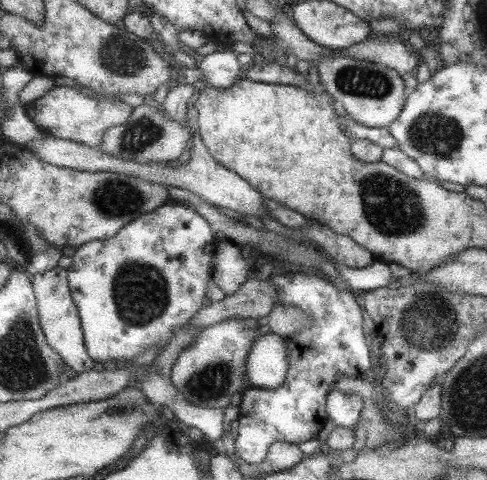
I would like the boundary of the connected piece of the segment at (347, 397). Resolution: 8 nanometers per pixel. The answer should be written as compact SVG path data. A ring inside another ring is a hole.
M330 390L325 398L328 419L340 428L352 428L357 421L361 406L361 398L353 392Z

